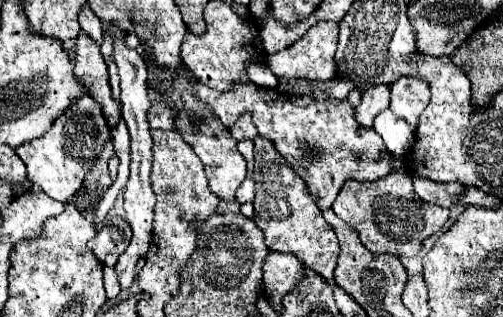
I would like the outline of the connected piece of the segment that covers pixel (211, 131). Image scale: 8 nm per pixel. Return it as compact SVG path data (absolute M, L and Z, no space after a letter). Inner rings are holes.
M186 97L186 109L180 111L180 115L178 115L176 129L182 133L182 137L186 137L186 141L194 147L196 155L204 163L204 171L206 171L206 179L210 183L210 189L214 193L218 193L218 197L222 201L234 201L234 193L246 177L246 161L240 155L240 151L236 149L236 141L230 135L230 131L226 131L222 123L218 123L218 121L214 121L214 117L210 117L210 109L206 109L206 105L198 105L198 101L190 101L190 97ZM190 109L196 115L206 117L206 121L194 123L190 119L190 115L192 115Z

